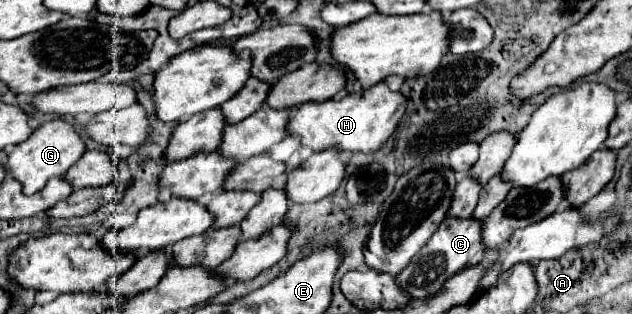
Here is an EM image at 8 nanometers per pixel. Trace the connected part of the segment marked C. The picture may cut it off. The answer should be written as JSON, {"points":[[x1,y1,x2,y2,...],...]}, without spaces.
{"points":[[448,216,440,224,440,228,434,232,432,240,426,242,420,248,420,252,414,256,414,260,410,260,410,264,404,268,404,272,396,276,398,284,402,284,402,288,406,288,412,294,412,298,430,296,438,292,450,276,458,274,460,270,468,266,478,264,484,256,484,250,486,248,482,244,482,222,480,220]]}

